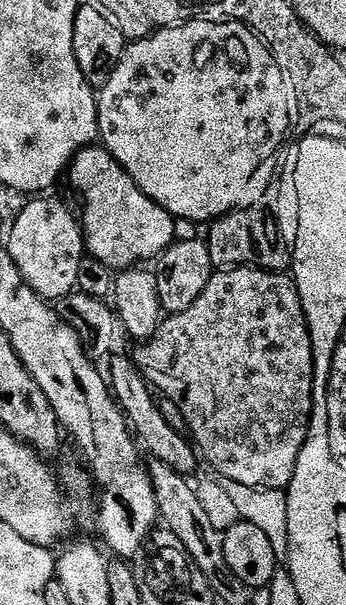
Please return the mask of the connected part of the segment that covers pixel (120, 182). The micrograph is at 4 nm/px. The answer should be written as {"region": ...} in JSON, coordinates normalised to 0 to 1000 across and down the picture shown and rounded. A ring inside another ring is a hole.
{"region":[[[246,241],[208,260],[202,291],[208,304],[243,336],[243,357],[237,350],[237,385],[243,407],[257,425],[280,428],[321,446],[367,446],[384,440],[408,438],[416,431],[448,431],[465,420],[483,417],[486,408],[512,395],[512,365],[468,340],[442,337],[436,331],[410,329],[405,311],[370,291],[367,281],[312,253],[298,241]],[[408,331],[405,345],[390,350],[382,337]]]}

